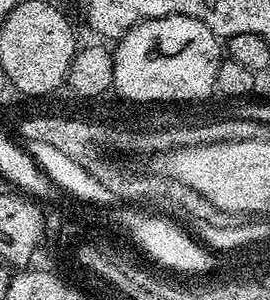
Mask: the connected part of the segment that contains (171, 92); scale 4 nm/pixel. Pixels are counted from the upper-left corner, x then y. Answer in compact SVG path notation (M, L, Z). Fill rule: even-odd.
M166 16L165 18L153 18L141 22L137 26L133 26L124 36L120 36L113 48L113 92L114 95L124 96L127 100L136 100L139 104L159 104L162 100L195 100L191 102L203 102L207 95L215 92L215 79L217 78L217 70L221 63L221 40L215 35L213 30L209 30L209 26L205 26L205 22L201 22L197 18L189 18L188 16Z

